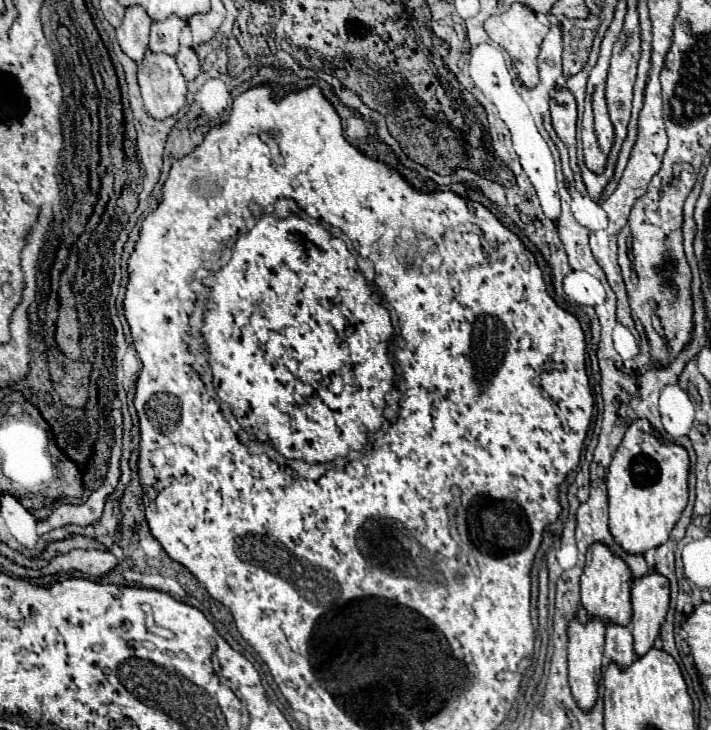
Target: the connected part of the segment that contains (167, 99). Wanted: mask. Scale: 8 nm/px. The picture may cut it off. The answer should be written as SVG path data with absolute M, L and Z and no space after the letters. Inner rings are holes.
M147 48L137 68L137 78L147 112L163 120L185 106L187 80L183 78L173 56Z

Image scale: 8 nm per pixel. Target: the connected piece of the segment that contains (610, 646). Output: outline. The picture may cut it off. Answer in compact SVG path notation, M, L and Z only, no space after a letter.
M615 622L607 624L605 636L605 658L619 662L621 666L629 666L635 660L633 636L629 626L621 626Z

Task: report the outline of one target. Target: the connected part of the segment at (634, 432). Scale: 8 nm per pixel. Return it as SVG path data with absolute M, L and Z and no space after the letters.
M635 420L619 444L607 472L609 528L615 540L631 554L663 544L687 504L687 450L665 440L649 420Z

